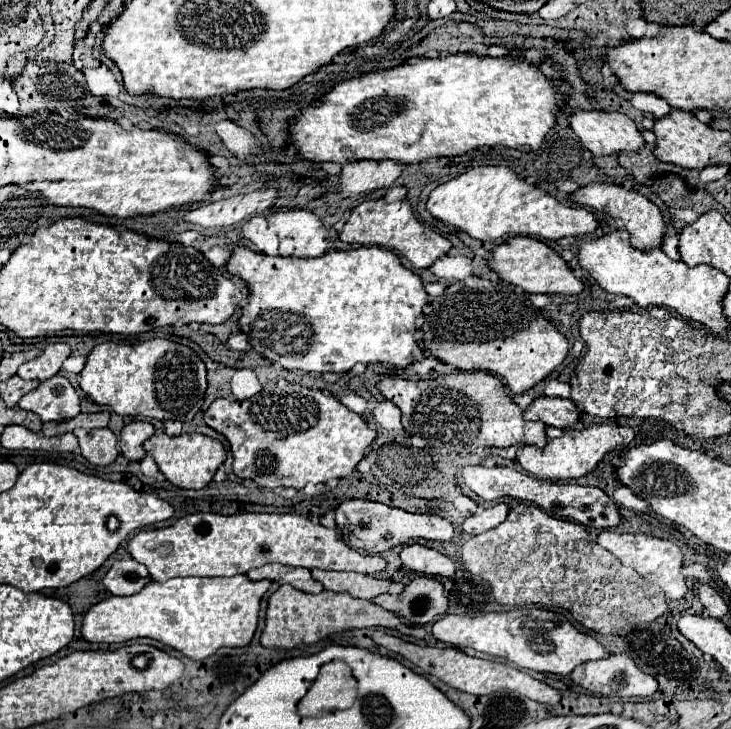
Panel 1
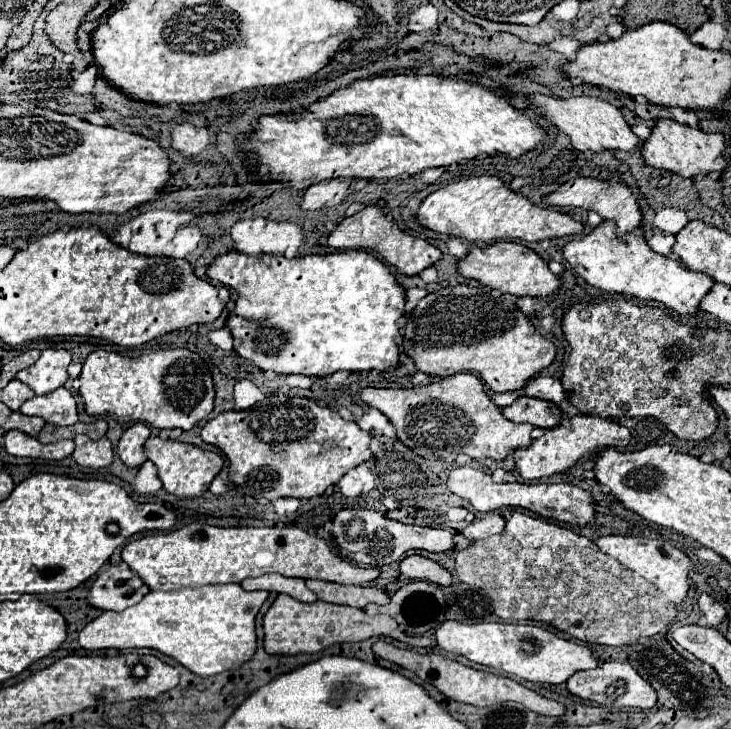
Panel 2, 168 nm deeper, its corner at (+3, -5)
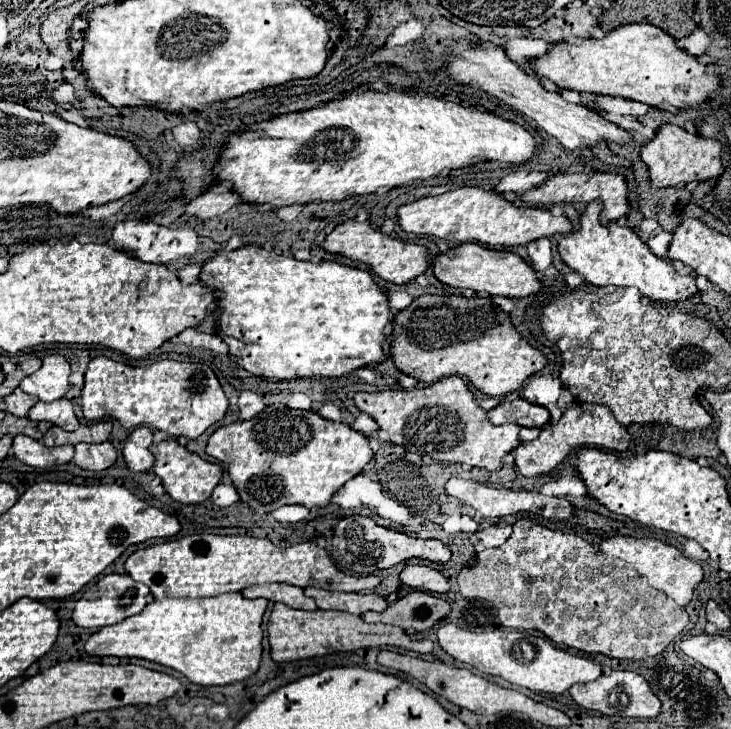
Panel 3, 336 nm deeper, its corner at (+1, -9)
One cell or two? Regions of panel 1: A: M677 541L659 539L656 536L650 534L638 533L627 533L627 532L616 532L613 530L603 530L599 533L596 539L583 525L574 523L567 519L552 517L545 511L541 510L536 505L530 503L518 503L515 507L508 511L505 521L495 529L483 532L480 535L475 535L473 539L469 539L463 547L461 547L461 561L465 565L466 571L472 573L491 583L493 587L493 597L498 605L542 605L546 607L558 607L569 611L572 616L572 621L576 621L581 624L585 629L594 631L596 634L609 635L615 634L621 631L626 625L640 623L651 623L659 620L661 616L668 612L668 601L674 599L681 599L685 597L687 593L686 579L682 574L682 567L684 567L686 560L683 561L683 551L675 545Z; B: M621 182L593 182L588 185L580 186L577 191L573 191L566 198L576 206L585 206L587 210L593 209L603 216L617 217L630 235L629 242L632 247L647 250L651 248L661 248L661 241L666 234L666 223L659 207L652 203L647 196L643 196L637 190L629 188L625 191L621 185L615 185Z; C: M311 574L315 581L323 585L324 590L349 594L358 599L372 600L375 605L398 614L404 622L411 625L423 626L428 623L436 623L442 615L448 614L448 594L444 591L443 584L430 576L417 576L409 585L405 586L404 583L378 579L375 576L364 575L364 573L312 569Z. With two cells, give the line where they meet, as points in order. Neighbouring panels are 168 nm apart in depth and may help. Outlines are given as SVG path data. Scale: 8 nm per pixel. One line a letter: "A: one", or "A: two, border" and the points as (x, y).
A: two, border (596, 539), (618, 560), (626, 566), (631, 566), (655, 584), (668, 600)
B: one
C: two, border (406, 586), (397, 593), (381, 593), (371, 599)

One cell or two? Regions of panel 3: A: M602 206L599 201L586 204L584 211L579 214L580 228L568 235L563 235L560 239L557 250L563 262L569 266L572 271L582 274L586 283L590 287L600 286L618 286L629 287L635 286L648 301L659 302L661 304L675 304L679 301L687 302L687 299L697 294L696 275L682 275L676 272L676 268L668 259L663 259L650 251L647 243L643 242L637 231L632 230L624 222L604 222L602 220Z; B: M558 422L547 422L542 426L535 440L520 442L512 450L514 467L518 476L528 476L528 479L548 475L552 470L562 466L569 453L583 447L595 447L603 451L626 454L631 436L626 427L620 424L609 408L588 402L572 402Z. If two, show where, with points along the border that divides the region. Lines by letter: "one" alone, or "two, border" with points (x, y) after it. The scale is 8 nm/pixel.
A: one
B: one

